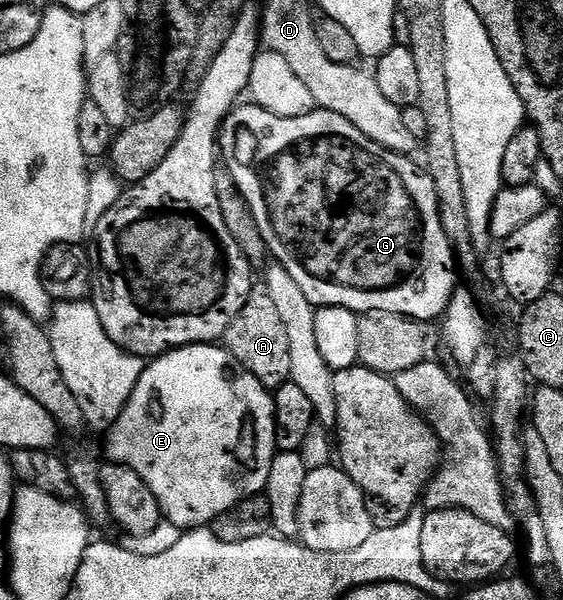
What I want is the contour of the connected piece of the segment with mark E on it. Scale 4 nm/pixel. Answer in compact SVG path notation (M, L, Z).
M221 344L186 345L183 349L171 349L169 353L153 358L143 368L140 379L120 415L120 419L116 419L116 423L105 434L105 437L105 460L136 471L136 475L140 475L140 479L144 479L144 483L148 483L148 491L152 491L152 495L156 495L156 503L160 503L160 511L165 520L171 521L183 531L200 529L210 526L216 519L216 515L224 515L224 511L236 507L236 503L249 497L259 496L265 490L269 471L276 454L274 447L274 398L271 390L265 389L260 383L260 379L256 379L256 375L252 375L247 369L237 364L230 356L230 352Z

